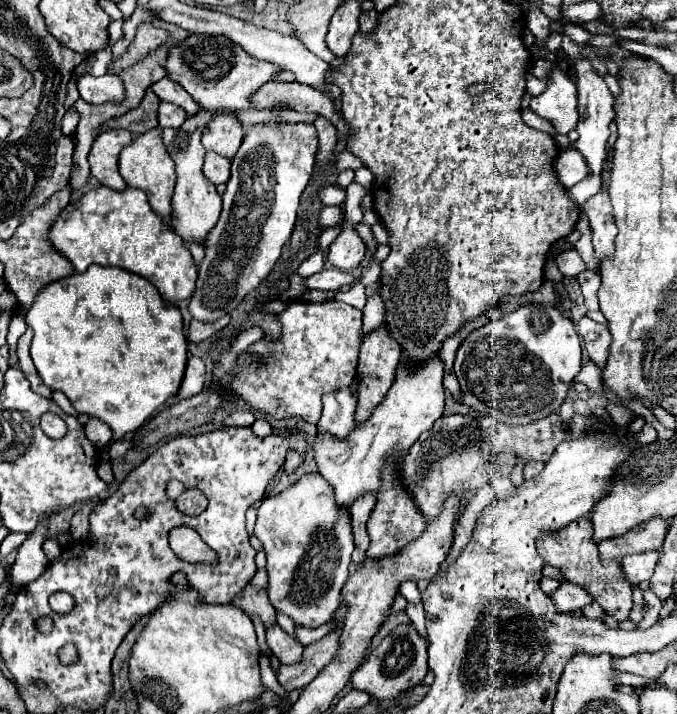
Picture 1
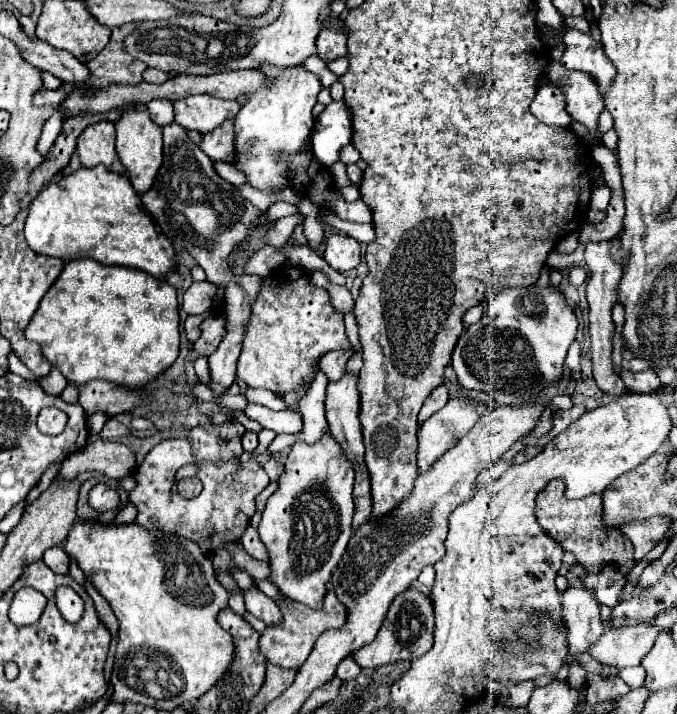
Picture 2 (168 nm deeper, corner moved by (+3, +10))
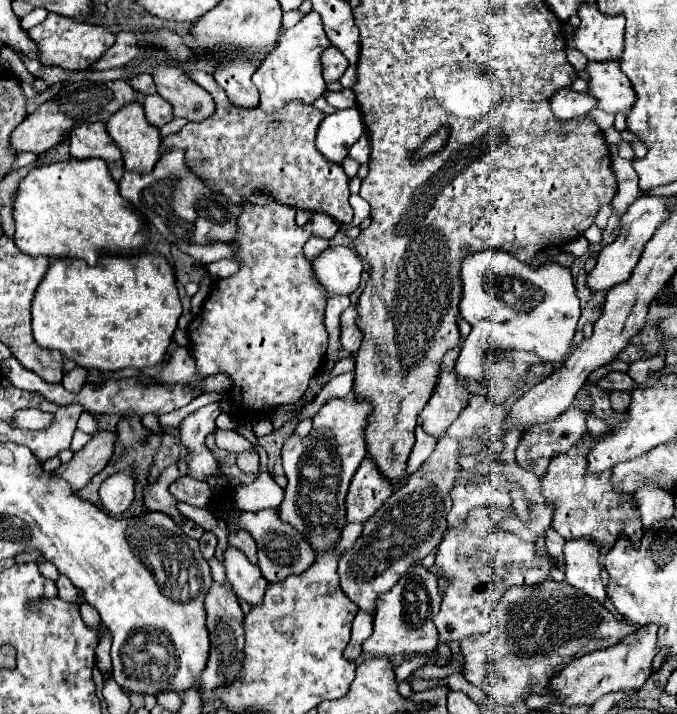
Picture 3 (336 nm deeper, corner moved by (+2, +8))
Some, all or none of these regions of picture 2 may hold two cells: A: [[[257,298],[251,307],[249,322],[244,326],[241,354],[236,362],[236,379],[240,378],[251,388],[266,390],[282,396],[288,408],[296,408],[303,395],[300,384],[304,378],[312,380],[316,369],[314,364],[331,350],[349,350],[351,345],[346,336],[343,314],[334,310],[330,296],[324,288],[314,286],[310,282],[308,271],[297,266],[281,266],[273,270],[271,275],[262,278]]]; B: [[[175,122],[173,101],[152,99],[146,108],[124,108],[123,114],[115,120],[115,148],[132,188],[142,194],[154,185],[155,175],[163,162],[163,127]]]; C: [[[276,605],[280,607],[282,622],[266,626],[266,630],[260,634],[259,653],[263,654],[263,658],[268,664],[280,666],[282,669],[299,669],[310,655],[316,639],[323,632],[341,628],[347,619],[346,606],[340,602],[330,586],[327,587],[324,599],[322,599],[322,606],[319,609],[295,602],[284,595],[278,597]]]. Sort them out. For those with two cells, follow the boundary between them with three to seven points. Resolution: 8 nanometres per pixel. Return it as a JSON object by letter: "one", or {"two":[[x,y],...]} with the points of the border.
{"A":"one","B":{"two":[[146,108],[149,118],[155,124],[162,127]]},"C":"one"}

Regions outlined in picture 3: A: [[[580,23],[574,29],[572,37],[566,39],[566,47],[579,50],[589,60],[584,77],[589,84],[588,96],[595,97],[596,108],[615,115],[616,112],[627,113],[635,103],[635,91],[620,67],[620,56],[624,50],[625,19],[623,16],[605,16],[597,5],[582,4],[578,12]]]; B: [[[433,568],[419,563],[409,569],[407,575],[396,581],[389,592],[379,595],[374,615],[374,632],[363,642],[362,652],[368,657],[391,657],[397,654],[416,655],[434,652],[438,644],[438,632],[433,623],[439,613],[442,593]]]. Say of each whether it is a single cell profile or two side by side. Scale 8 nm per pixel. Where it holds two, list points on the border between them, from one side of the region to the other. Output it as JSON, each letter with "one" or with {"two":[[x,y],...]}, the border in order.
{"A":{"two":[[618,62],[612,60],[605,62],[591,61],[589,63]]},"B":"one"}

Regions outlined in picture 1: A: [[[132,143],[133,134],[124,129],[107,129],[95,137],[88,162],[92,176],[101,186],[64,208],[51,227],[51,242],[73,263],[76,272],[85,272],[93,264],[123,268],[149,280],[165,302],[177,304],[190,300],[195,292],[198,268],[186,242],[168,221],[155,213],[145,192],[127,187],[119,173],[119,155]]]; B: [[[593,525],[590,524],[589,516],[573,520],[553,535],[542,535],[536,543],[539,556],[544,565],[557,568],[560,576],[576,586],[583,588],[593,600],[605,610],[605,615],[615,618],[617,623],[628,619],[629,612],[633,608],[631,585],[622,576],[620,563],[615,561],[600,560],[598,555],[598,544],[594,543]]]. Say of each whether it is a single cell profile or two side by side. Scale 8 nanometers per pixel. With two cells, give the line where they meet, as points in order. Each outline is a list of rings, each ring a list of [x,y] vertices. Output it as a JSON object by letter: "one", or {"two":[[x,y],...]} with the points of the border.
{"A":{"two":[[101,185],[118,191],[127,188]]},"B":"one"}

